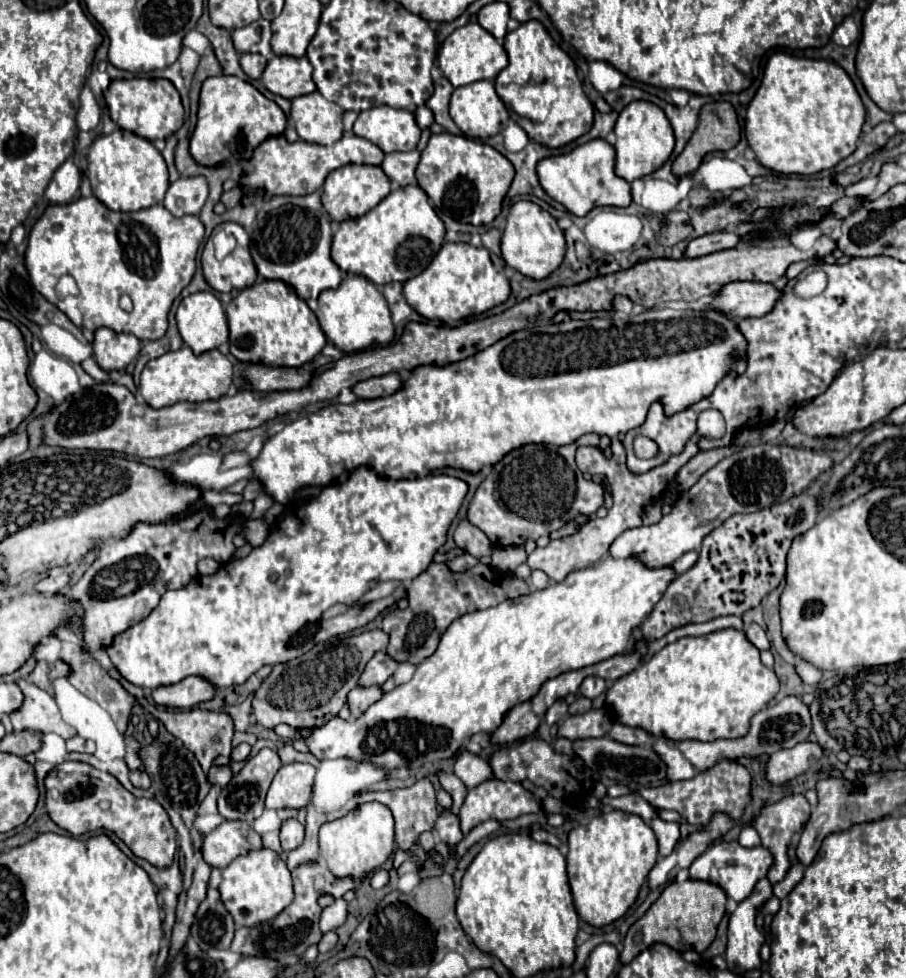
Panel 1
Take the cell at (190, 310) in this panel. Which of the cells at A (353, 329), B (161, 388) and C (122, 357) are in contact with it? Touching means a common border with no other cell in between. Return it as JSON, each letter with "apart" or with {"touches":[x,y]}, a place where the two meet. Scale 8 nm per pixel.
{"A":"apart","B":{"touches":[201,353]},"C":"apart"}

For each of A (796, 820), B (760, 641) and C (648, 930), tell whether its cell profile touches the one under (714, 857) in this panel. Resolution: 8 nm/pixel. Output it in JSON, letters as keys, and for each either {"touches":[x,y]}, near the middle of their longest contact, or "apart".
{"A":{"touches":[772,855]},"B":"apart","C":{"touches":[713,883]}}

